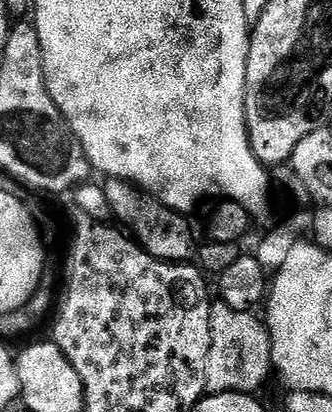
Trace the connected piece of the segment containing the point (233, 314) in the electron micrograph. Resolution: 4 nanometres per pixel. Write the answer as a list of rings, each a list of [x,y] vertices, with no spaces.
[[[215,303],[211,306],[211,346],[209,347],[209,363],[205,363],[205,379],[207,380],[207,393],[250,393],[258,394],[259,388],[267,381],[267,376],[272,376],[273,366],[271,363],[271,336],[267,330],[266,324],[262,320],[258,321],[255,313],[246,313],[245,311],[233,311],[233,307],[222,303]]]

